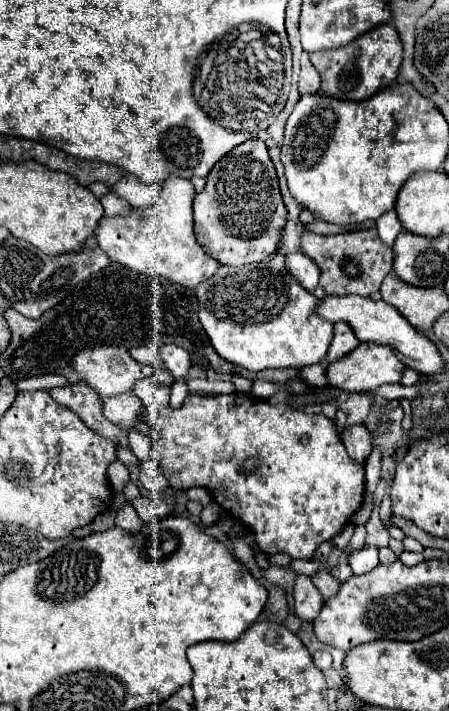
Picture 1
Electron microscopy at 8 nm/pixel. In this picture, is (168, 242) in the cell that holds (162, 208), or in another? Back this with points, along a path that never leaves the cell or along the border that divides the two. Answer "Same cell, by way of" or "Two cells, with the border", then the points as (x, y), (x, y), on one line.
Same cell, by way of (162, 224)

